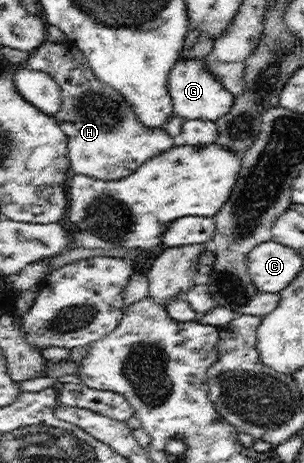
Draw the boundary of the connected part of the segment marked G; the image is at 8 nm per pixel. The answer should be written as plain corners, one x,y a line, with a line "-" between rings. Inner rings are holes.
183,55
170,73
169,90
175,115
186,120
202,119
216,122
221,116
229,114
236,103
236,96
223,86
220,78
211,69
208,69
207,59
188,59

